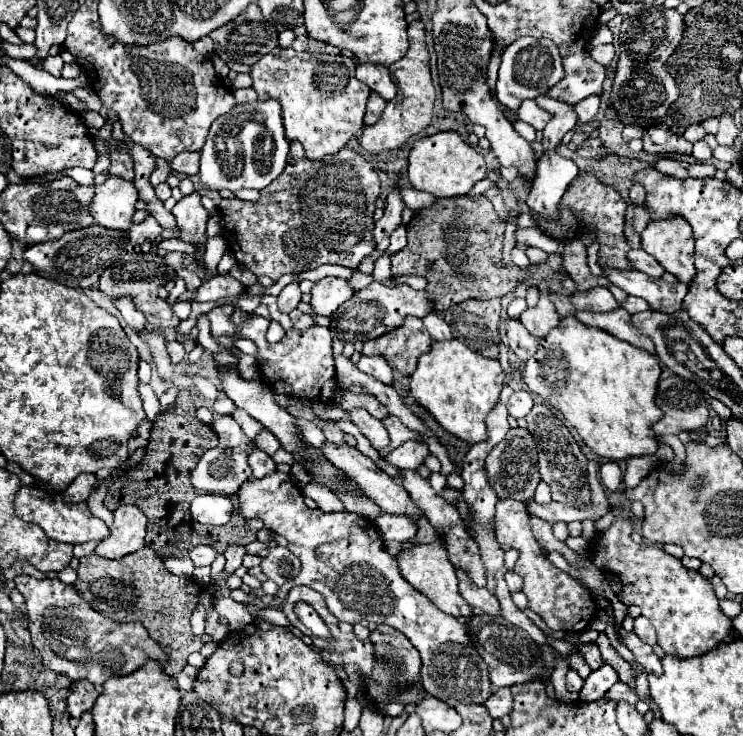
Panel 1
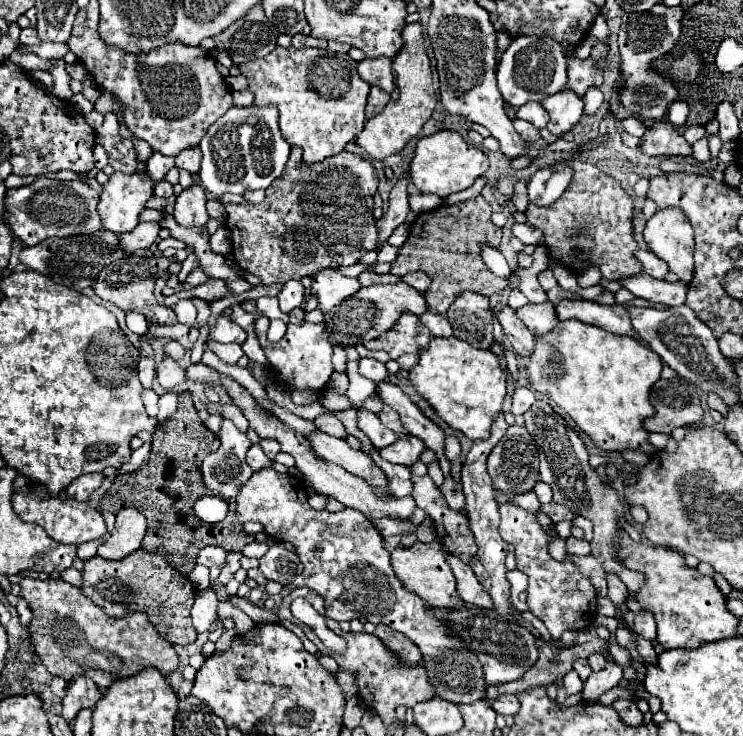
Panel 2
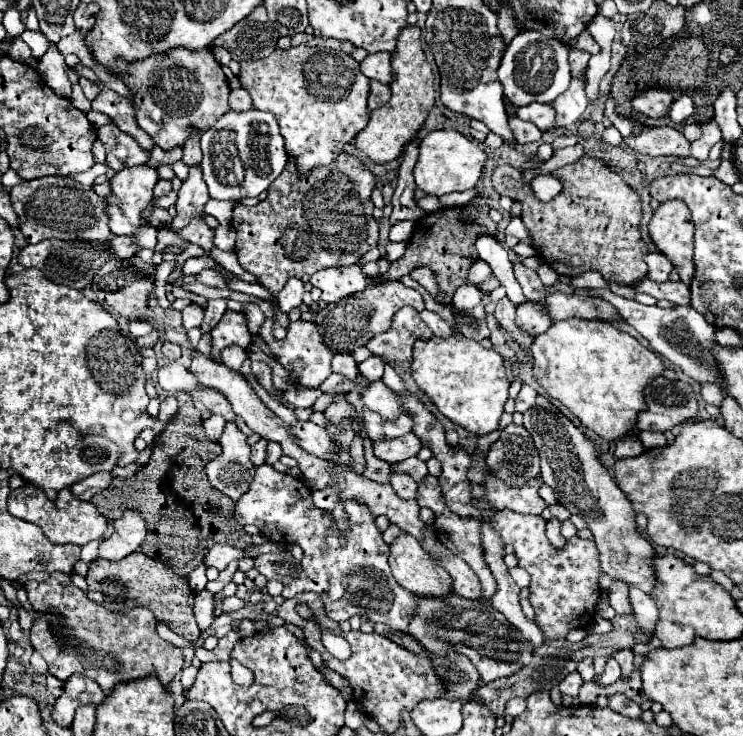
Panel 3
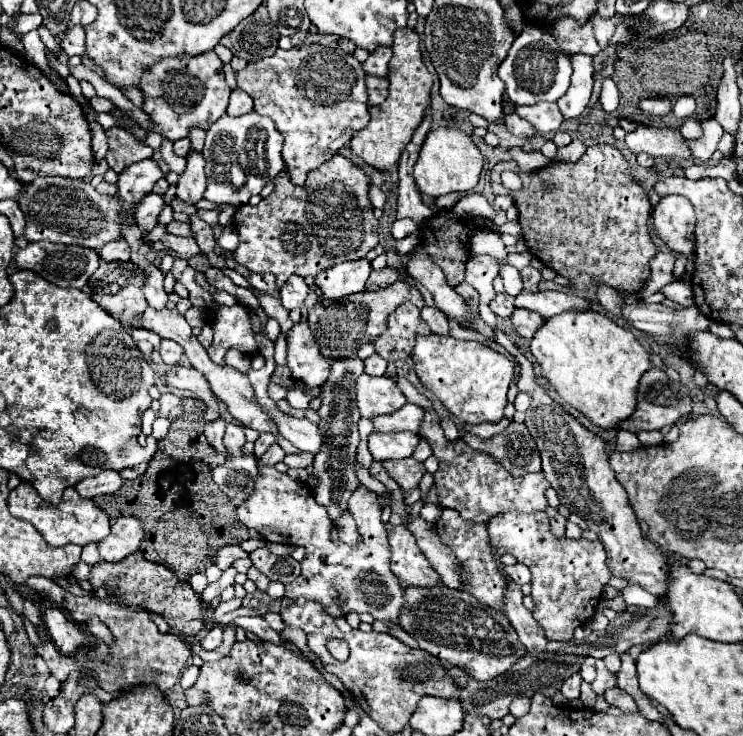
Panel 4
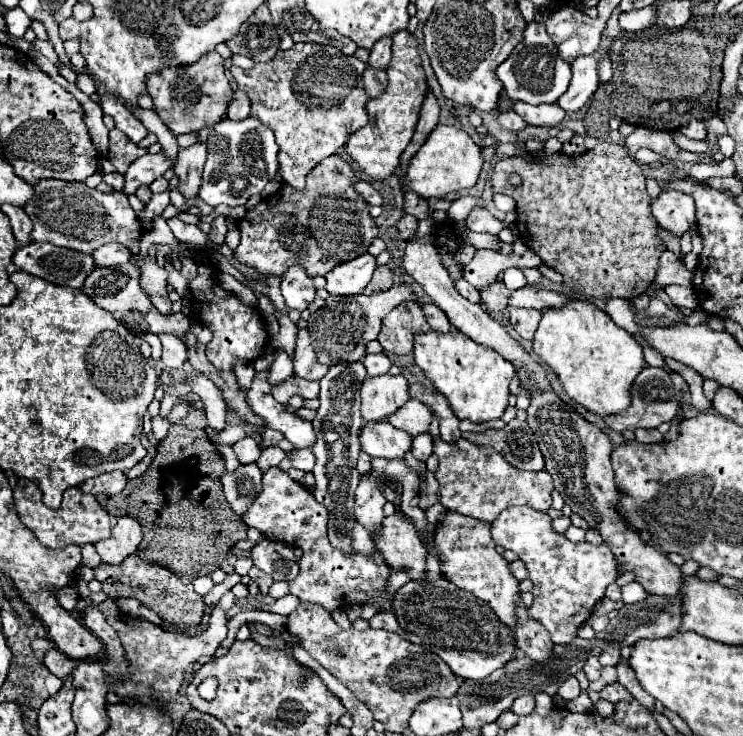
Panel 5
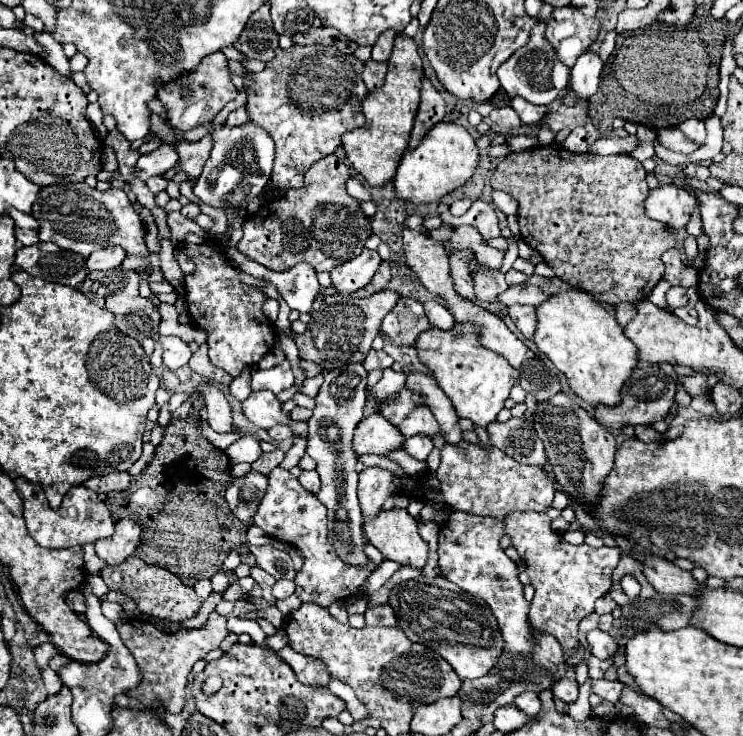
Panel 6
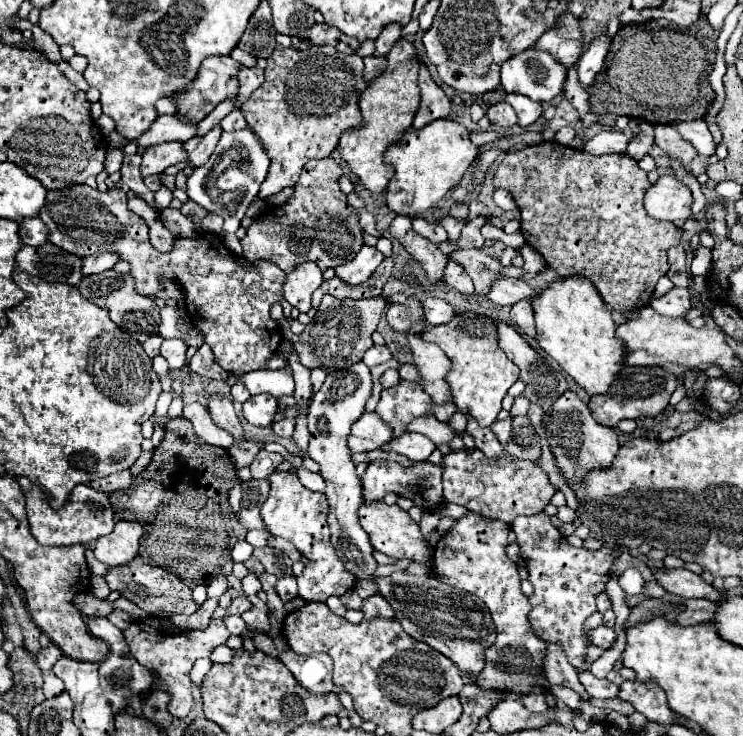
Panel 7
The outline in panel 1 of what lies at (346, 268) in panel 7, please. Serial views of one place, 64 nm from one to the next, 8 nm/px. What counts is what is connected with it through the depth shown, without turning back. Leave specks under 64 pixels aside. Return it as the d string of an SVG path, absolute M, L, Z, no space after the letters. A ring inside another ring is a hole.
M326 276L312 286L312 310L320 316L332 316L340 304L344 304L354 294L354 288L344 278Z

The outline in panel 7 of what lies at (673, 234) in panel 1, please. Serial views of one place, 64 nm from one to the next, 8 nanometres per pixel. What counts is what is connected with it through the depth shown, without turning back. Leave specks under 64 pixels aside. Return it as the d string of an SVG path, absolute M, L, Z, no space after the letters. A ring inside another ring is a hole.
M674 174L660 176L658 182L652 184L644 194L644 208L648 216L656 220L670 220L678 228L682 228L690 216L690 206L692 192Z

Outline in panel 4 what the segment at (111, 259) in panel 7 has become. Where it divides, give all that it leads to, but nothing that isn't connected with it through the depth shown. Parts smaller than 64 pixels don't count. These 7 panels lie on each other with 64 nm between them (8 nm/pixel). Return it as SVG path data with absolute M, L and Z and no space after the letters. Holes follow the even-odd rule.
M114 240L104 244L98 250L98 256L102 262L128 262L130 260L130 248L126 240Z

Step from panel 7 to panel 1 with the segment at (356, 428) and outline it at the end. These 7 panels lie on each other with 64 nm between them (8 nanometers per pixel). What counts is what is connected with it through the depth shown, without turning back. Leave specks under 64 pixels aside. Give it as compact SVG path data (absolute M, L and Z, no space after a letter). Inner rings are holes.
M408 440L404 442L404 446L390 450L386 462L402 470L416 470L426 456L428 456L428 444L424 440Z

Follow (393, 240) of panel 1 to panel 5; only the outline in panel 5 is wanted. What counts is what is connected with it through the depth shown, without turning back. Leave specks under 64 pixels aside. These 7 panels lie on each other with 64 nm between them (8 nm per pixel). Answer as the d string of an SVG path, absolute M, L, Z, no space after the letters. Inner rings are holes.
M406 214L406 216L398 222L398 230L400 230L400 236L402 236L402 238L412 236L412 234L416 232L416 228L418 228L418 220L416 220L416 216L412 216L412 214Z

